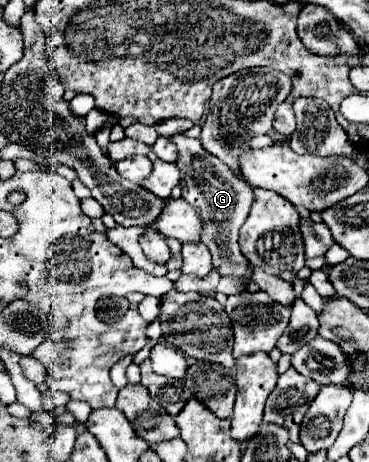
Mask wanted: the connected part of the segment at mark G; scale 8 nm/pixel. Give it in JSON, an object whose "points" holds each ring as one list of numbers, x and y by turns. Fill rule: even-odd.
{"points":[[171,135,169,141,175,143,179,149,179,161,177,161,177,167,181,171,179,187,183,191,183,197,193,207,197,207,197,213,203,221,201,243,205,243,211,253,213,269,219,271,221,277,225,275,237,277,241,287,247,287,251,283,251,263,243,257,237,243,237,235,253,203,251,185,245,179,233,175,233,171,225,163,221,163,215,155,205,151,199,139,189,139,185,135]]}

